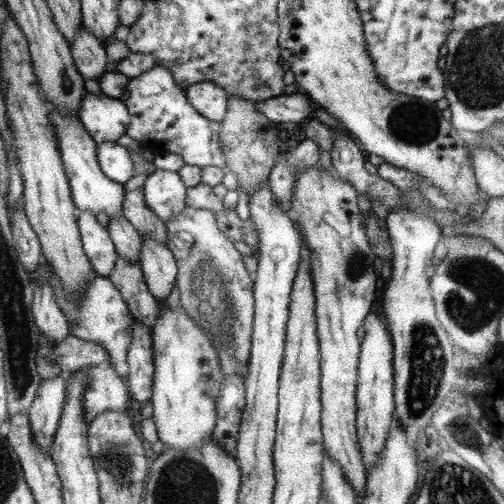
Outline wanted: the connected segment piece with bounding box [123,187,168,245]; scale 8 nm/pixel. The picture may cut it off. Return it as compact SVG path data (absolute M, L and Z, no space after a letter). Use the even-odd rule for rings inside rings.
M143 187L126 192L123 204L123 216L142 236L149 236L156 242L167 245L167 226L144 202Z

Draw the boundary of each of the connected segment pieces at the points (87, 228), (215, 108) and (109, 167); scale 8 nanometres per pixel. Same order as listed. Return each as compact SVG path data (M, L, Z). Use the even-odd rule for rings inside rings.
M78 210L77 216L83 249L94 273L100 277L110 277L119 257L111 236L91 212Z
M199 82L184 90L188 102L204 118L214 122L222 122L227 111L227 92L213 82Z
M102 142L97 148L97 159L102 172L114 182L125 185L135 176L130 151L117 142Z

